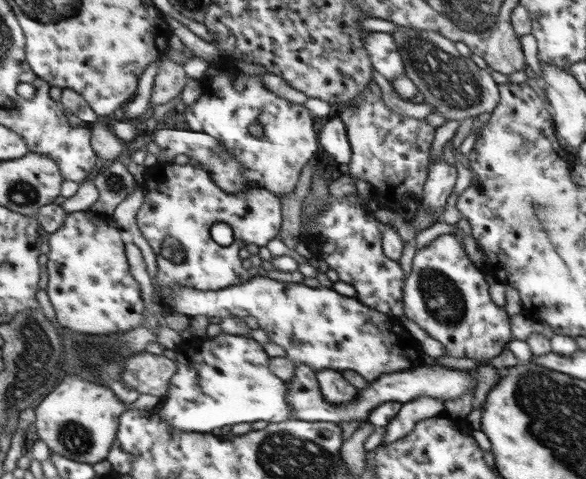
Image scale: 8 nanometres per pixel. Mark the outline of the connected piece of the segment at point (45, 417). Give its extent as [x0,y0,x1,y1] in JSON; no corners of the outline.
[34,375,163,463]

